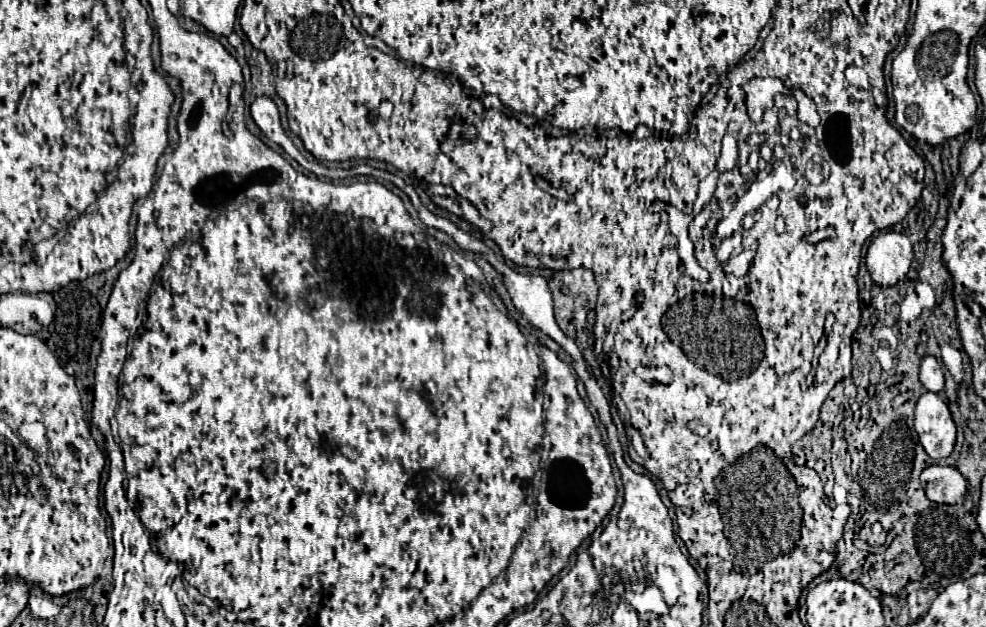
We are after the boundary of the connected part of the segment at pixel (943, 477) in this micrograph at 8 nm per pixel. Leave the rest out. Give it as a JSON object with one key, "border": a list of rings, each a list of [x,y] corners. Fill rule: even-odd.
{"border":[[[931,464],[921,472],[921,486],[929,500],[937,504],[961,504],[967,490],[965,478],[957,468]]]}

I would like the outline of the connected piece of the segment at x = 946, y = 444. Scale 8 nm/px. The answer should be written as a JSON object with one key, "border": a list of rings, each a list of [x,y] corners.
{"border":[[[925,392],[917,400],[913,426],[919,442],[933,460],[947,458],[955,446],[955,424],[947,404],[935,392]]]}

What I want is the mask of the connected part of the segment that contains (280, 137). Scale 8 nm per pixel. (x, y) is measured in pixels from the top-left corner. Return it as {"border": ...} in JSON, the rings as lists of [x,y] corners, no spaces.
{"border":[[[259,96],[255,98],[255,102],[251,104],[251,116],[255,120],[255,124],[261,128],[261,132],[275,144],[279,144],[293,160],[303,160],[301,152],[293,146],[293,142],[289,140],[289,136],[285,134],[281,122],[279,122],[279,110],[275,106],[275,102],[267,96]]]}

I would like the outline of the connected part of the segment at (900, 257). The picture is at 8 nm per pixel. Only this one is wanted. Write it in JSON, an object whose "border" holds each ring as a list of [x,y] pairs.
{"border":[[[883,232],[869,244],[865,258],[867,270],[875,284],[889,288],[905,278],[913,260],[913,248],[907,236],[899,232]]]}

